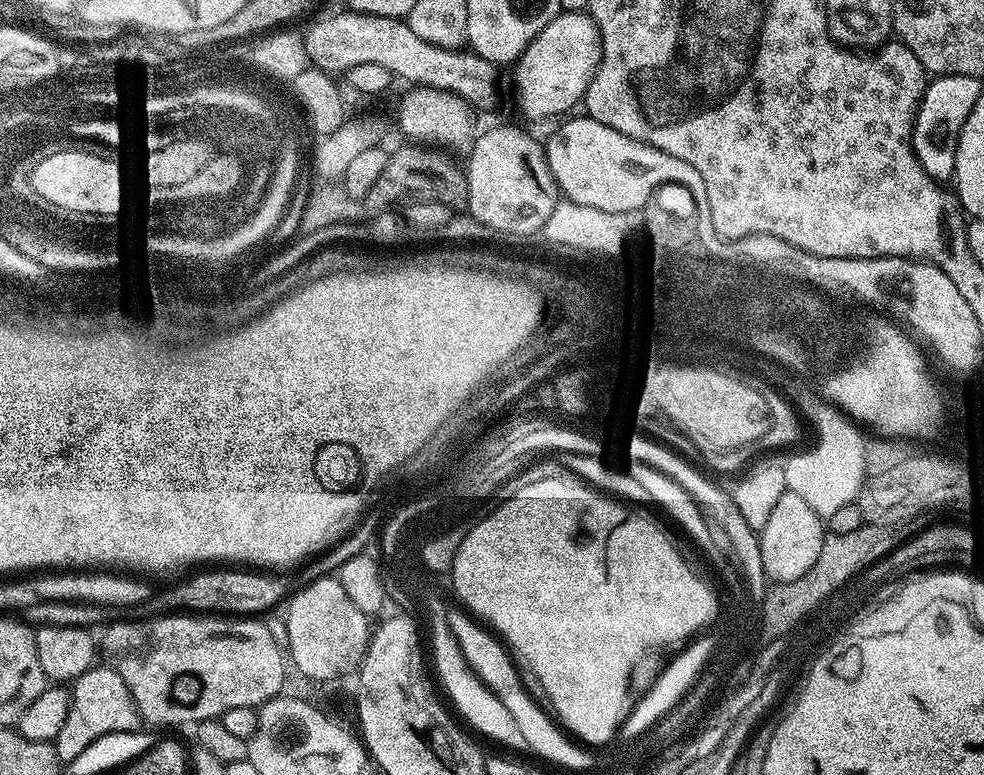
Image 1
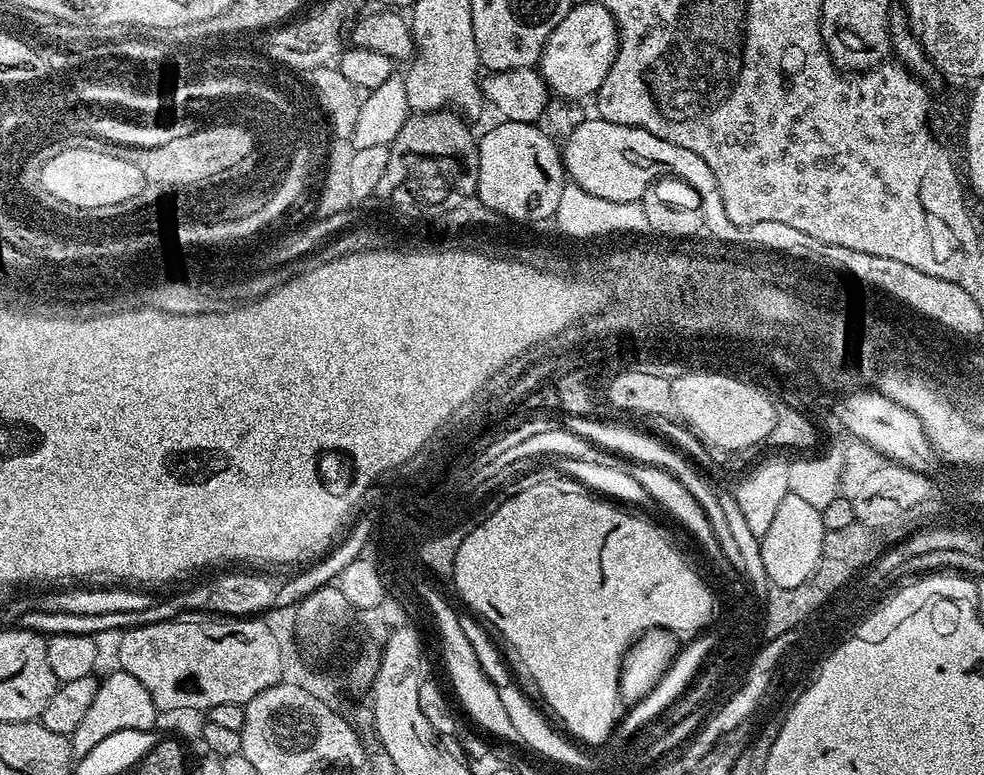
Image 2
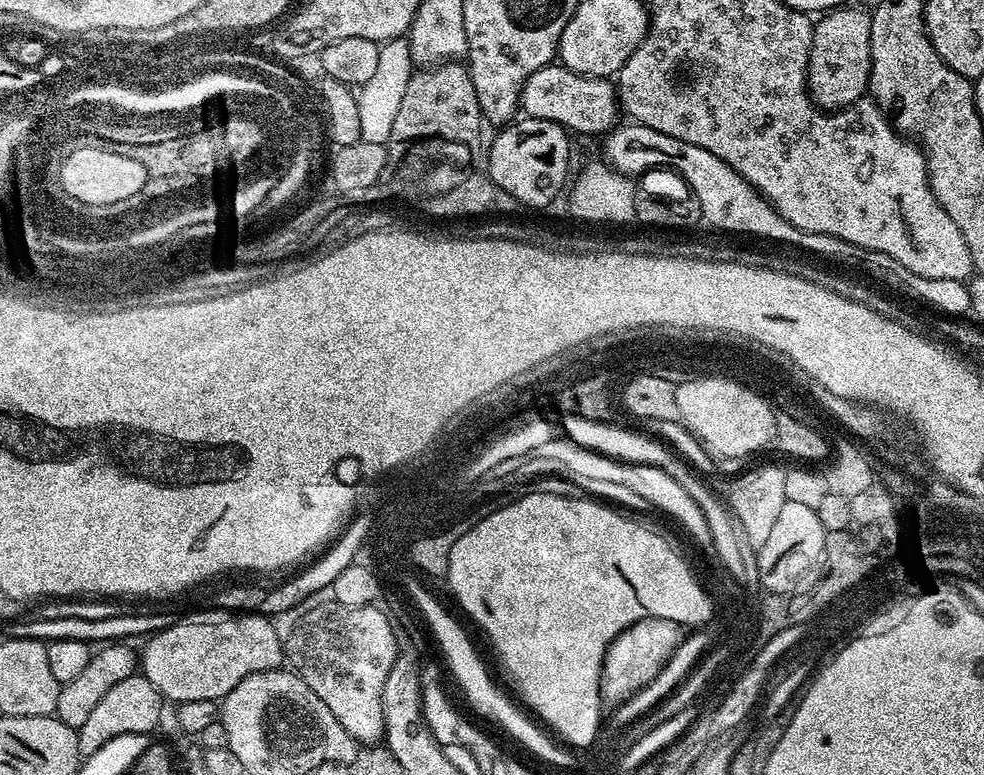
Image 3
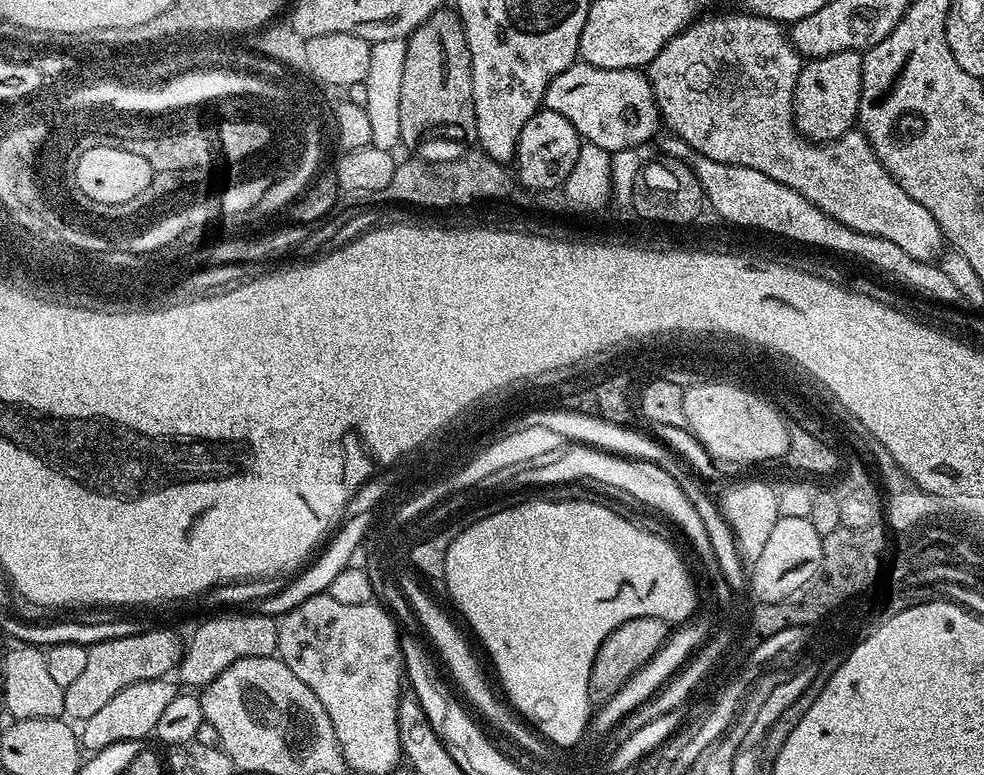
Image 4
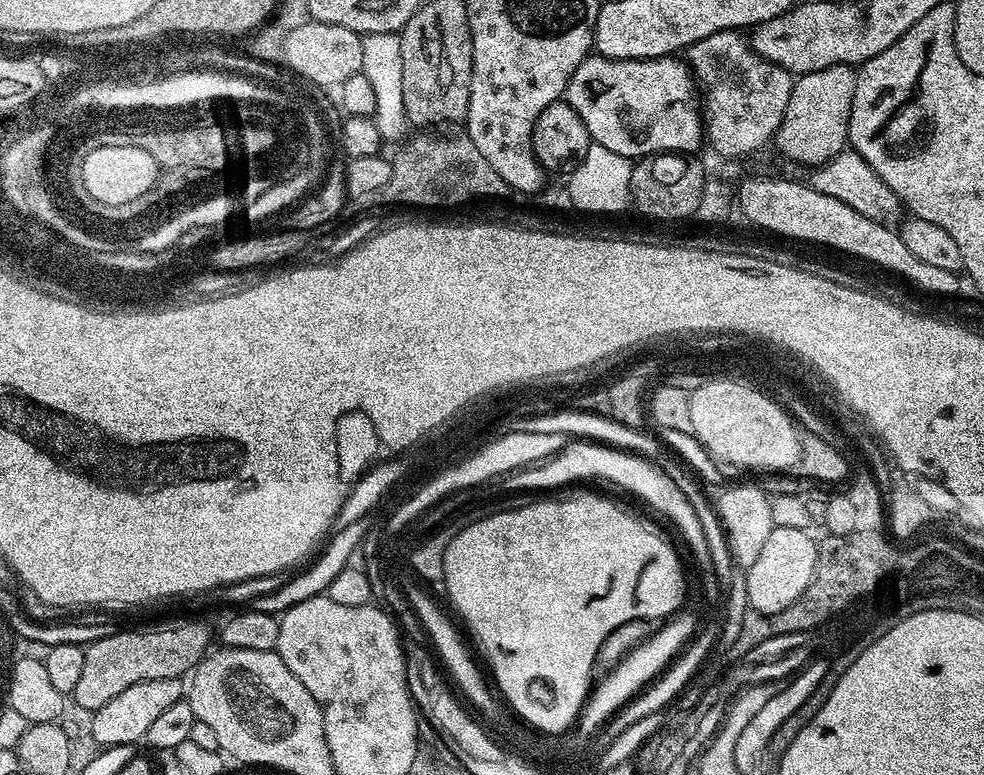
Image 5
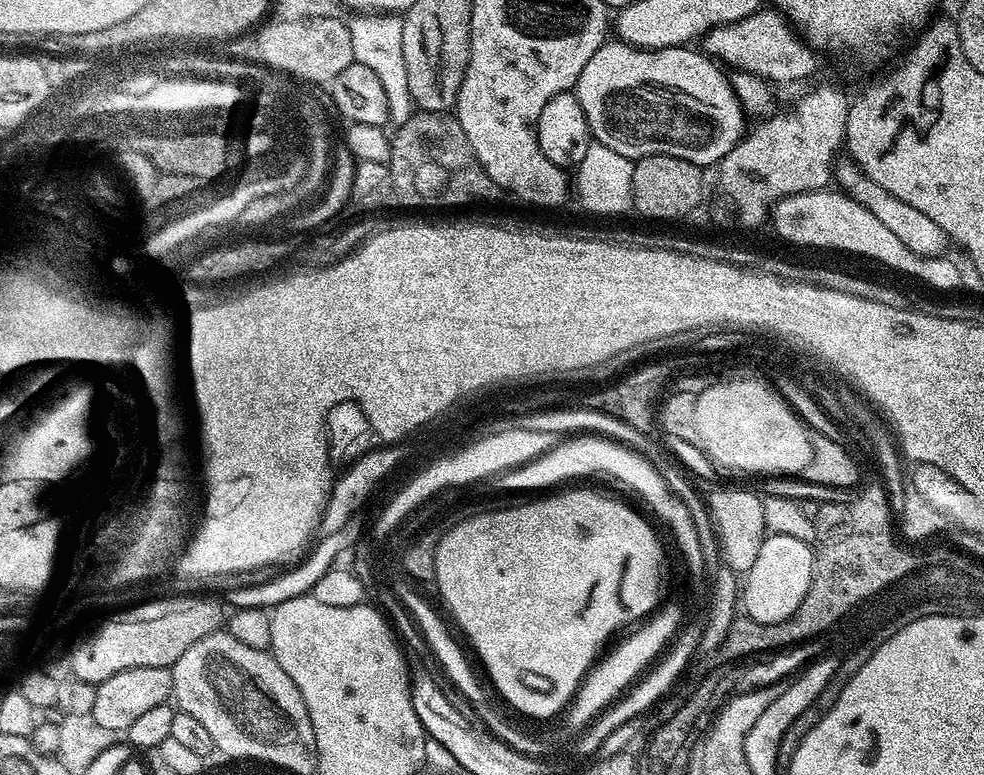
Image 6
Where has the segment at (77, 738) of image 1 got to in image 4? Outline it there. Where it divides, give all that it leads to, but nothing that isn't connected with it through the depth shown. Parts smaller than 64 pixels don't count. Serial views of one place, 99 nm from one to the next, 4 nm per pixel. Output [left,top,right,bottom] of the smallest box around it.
[78,678,178,754]

